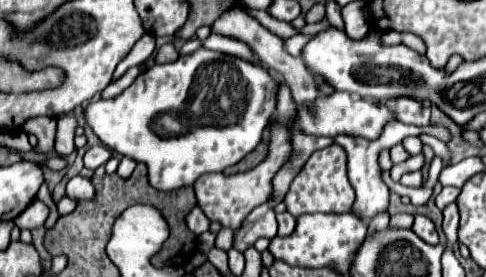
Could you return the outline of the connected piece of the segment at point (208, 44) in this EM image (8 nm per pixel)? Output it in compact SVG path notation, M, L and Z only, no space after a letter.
M214 32L202 42L202 46L208 50L216 50L216 52L232 54L232 56L238 56L244 60L252 60L252 50L244 42L238 42L234 38L226 38L226 36L220 36Z

